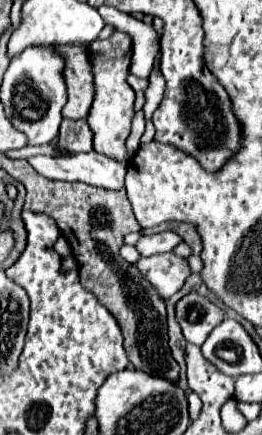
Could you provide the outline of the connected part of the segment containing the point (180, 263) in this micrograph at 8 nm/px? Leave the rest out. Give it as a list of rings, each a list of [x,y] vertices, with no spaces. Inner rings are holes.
[[[174,252],[140,258],[134,266],[138,268],[140,276],[146,282],[150,282],[150,286],[164,300],[168,300],[172,294],[176,294],[182,288],[182,284],[186,282],[186,278],[190,276],[190,266],[188,266],[186,258],[180,258]]]

